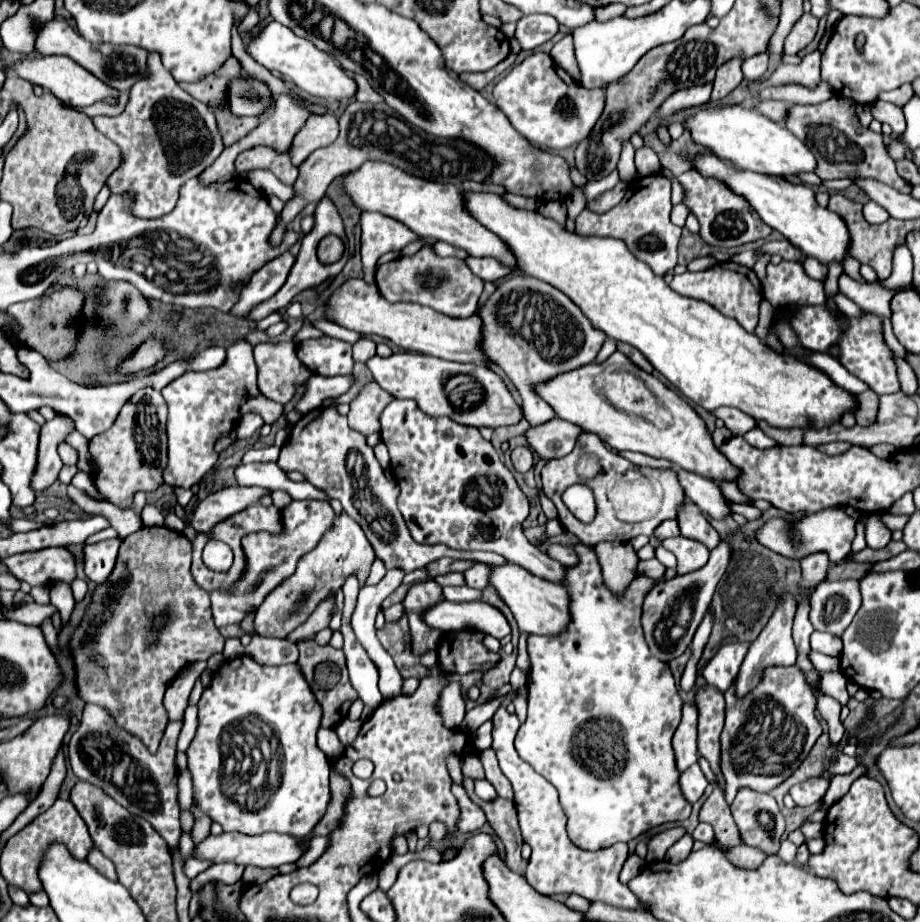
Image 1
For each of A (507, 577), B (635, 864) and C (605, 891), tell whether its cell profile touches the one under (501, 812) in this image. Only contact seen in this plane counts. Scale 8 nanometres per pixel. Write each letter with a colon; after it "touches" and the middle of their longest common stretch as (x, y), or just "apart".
A: apart
B: apart
C: touches (517, 822)

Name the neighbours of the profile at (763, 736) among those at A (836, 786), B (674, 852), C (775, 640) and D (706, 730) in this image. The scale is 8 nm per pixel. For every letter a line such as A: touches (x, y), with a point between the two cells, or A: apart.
A: apart
B: apart
C: touches (760, 680)
D: touches (719, 738)

